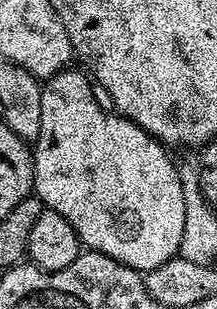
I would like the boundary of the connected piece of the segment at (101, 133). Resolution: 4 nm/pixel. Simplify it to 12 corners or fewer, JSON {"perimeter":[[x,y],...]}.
{"perimeter":[[85,70],[42,83],[43,208],[143,273],[175,258],[171,152]]}

